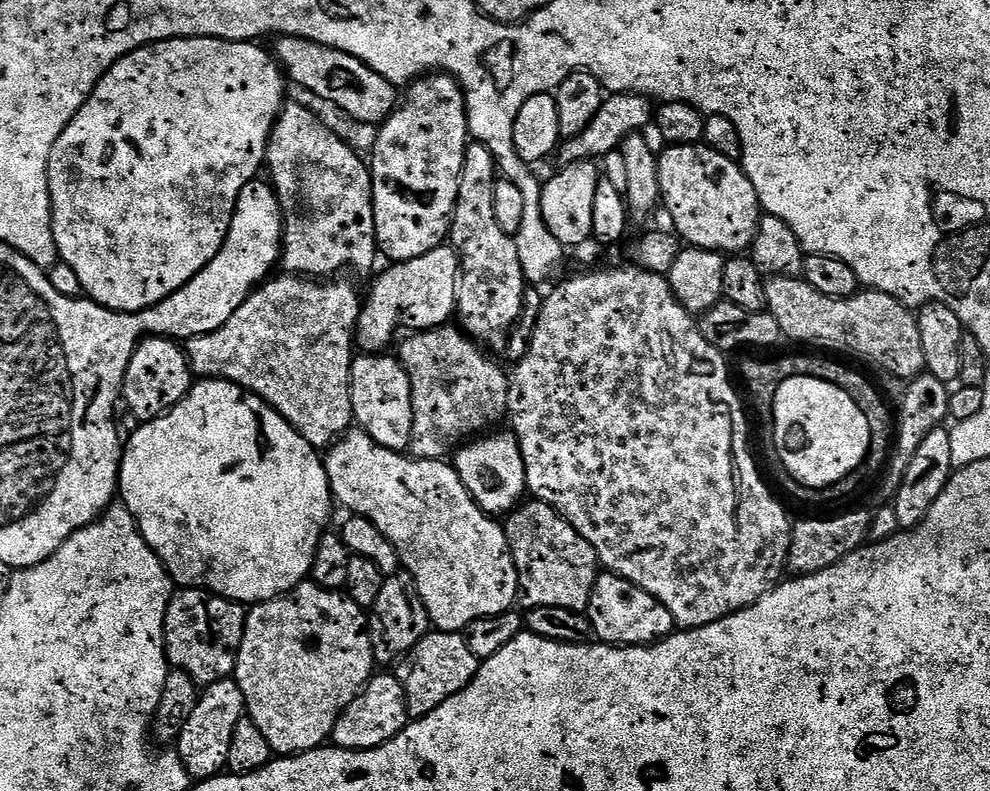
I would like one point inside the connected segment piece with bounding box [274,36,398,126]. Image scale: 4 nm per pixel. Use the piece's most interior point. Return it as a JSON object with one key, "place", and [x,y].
{"place":[332,75]}

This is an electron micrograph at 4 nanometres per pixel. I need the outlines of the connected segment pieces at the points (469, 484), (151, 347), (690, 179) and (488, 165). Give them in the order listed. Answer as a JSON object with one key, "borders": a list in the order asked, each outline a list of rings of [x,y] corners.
{"borders":[[[[508,430],[495,432],[481,435],[463,446],[457,447],[454,452],[454,457],[456,456],[454,467],[458,478],[462,478],[462,486],[466,486],[466,490],[483,512],[508,514],[525,499],[528,487],[526,466],[522,458],[520,443],[516,441],[515,435]]],[[[150,336],[140,341],[130,358],[130,366],[124,375],[122,404],[132,411],[136,422],[157,420],[159,416],[165,416],[175,404],[182,402],[193,383],[187,351],[177,341],[163,336]]],[[[703,142],[673,144],[663,150],[658,156],[660,198],[662,208],[672,219],[675,235],[694,248],[721,254],[747,253],[756,237],[762,209],[743,167]]],[[[469,143],[462,162],[456,209],[452,212],[447,239],[460,258],[455,319],[460,319],[458,324],[465,336],[493,353],[503,353],[508,347],[508,337],[524,310],[526,281],[522,262],[518,262],[515,239],[508,236],[506,230],[498,226],[498,218],[494,218],[497,179],[494,154],[490,154],[486,146]]]]}

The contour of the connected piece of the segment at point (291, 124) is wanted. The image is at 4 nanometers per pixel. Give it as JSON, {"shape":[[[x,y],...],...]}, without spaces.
{"shape":[[[292,102],[281,108],[268,143],[266,172],[269,172],[270,183],[280,199],[280,207],[284,209],[282,268],[285,273],[305,278],[332,278],[343,268],[368,272],[375,266],[378,249],[372,205],[372,169],[365,161],[363,164],[359,154],[346,141],[340,140],[338,133],[331,132],[310,109]]]}

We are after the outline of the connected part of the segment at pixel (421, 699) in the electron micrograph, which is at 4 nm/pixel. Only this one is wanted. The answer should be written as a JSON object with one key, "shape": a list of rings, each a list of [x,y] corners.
{"shape":[[[429,631],[422,642],[399,661],[394,672],[404,687],[409,717],[419,718],[438,710],[446,698],[458,694],[476,677],[480,666],[481,661],[477,660],[461,633]]]}

